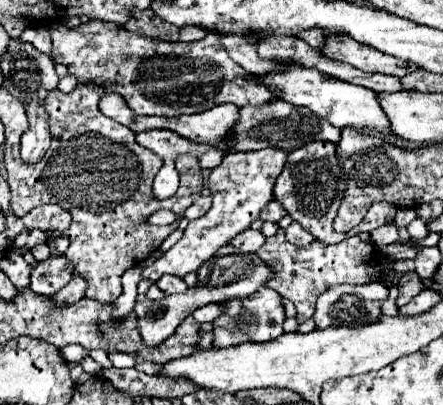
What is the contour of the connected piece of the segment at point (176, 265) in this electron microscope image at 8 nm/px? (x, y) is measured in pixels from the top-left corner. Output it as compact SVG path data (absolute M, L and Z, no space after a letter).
M263 148L257 152L245 152L245 154L229 152L223 158L223 162L209 174L209 190L213 198L211 210L199 220L191 220L183 232L183 238L151 266L145 266L141 276L145 280L157 282L165 274L183 278L189 272L197 272L207 258L211 258L221 246L229 244L233 236L249 228L251 222L259 218L261 210L269 204L269 200L273 200L273 184L281 174L283 164L285 164L285 152L277 148Z

